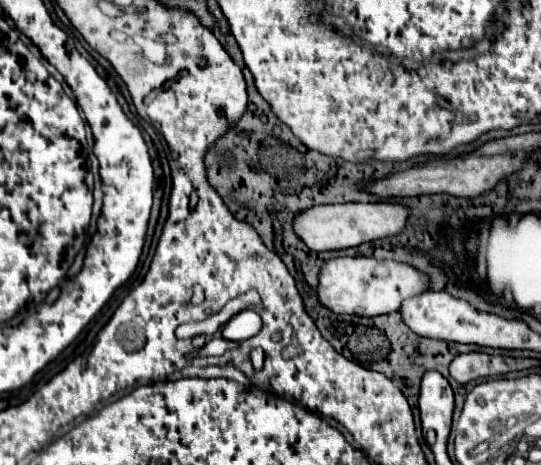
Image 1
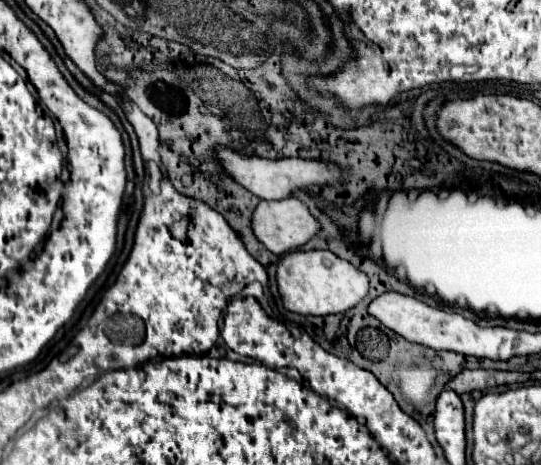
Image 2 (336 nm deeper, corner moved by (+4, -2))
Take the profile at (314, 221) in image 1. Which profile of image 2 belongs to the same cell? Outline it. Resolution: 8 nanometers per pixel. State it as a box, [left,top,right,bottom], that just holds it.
[251,197,319,255]

